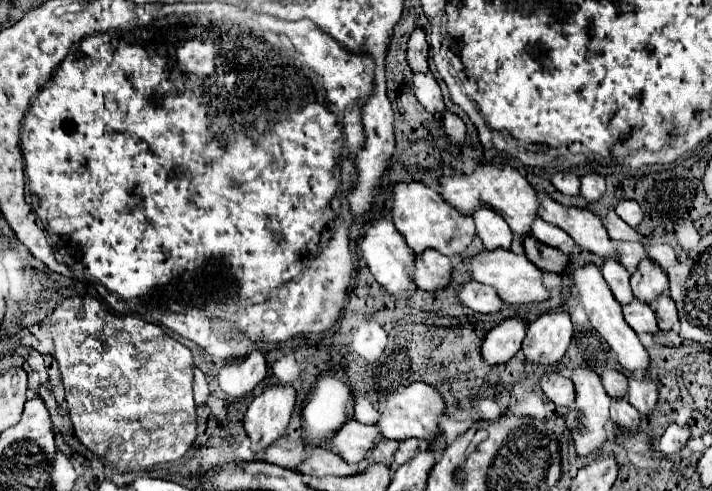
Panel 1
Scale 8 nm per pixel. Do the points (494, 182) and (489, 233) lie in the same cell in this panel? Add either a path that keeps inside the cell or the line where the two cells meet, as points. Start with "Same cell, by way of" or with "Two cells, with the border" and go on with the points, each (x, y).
Two cells, with the border (471, 215), (478, 208), (490, 207), (492, 210), (495, 210), (495, 213), (500, 213), (505, 217), (513, 233)

